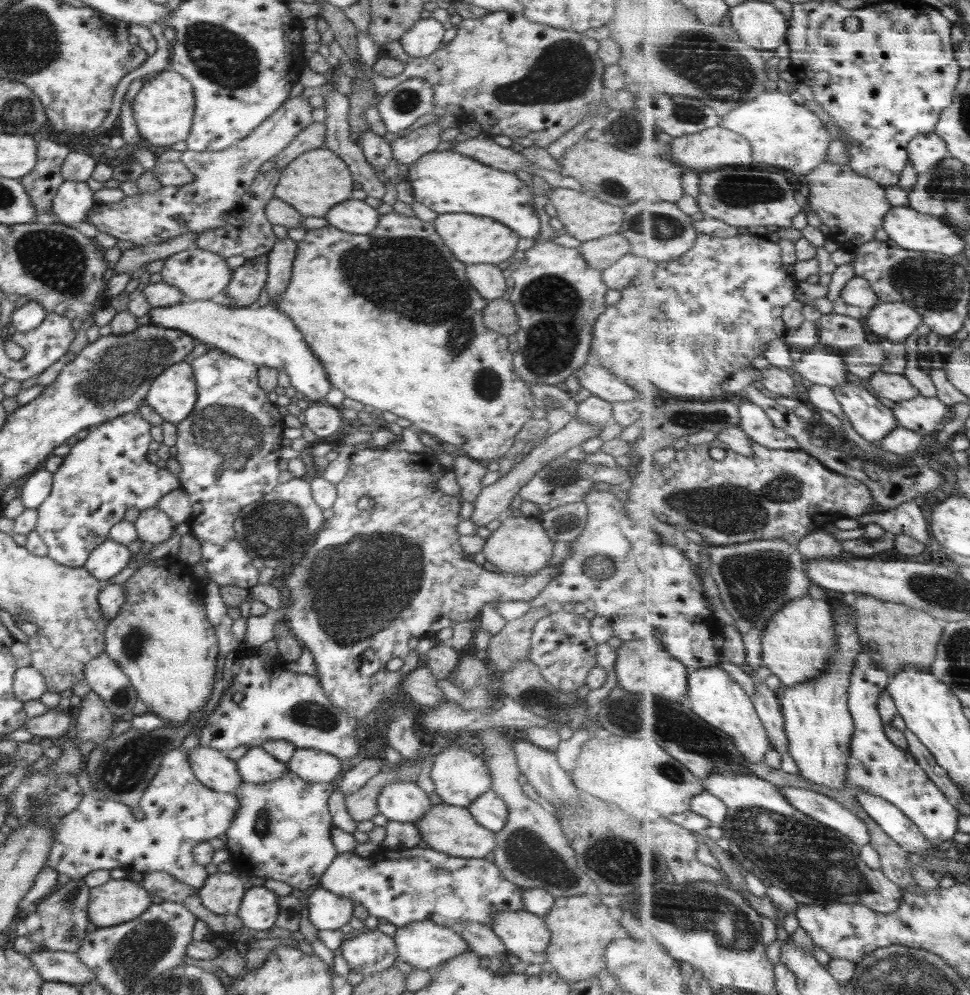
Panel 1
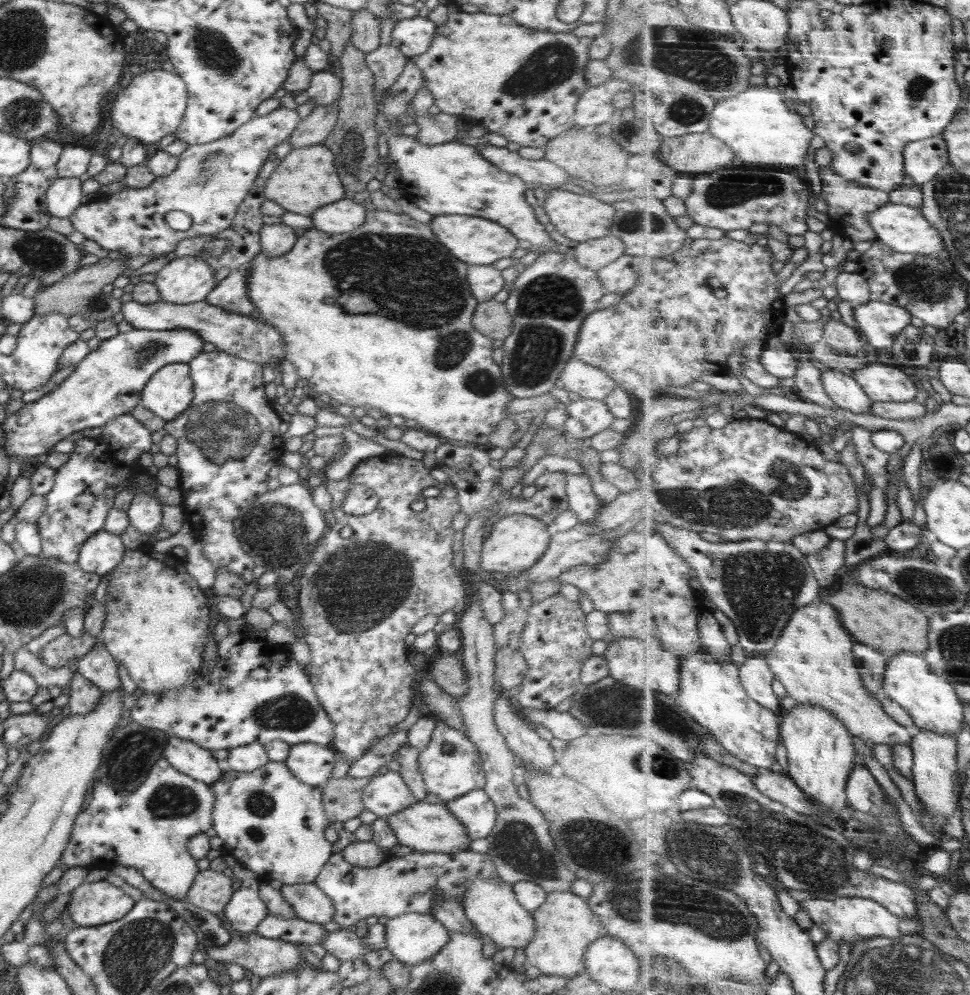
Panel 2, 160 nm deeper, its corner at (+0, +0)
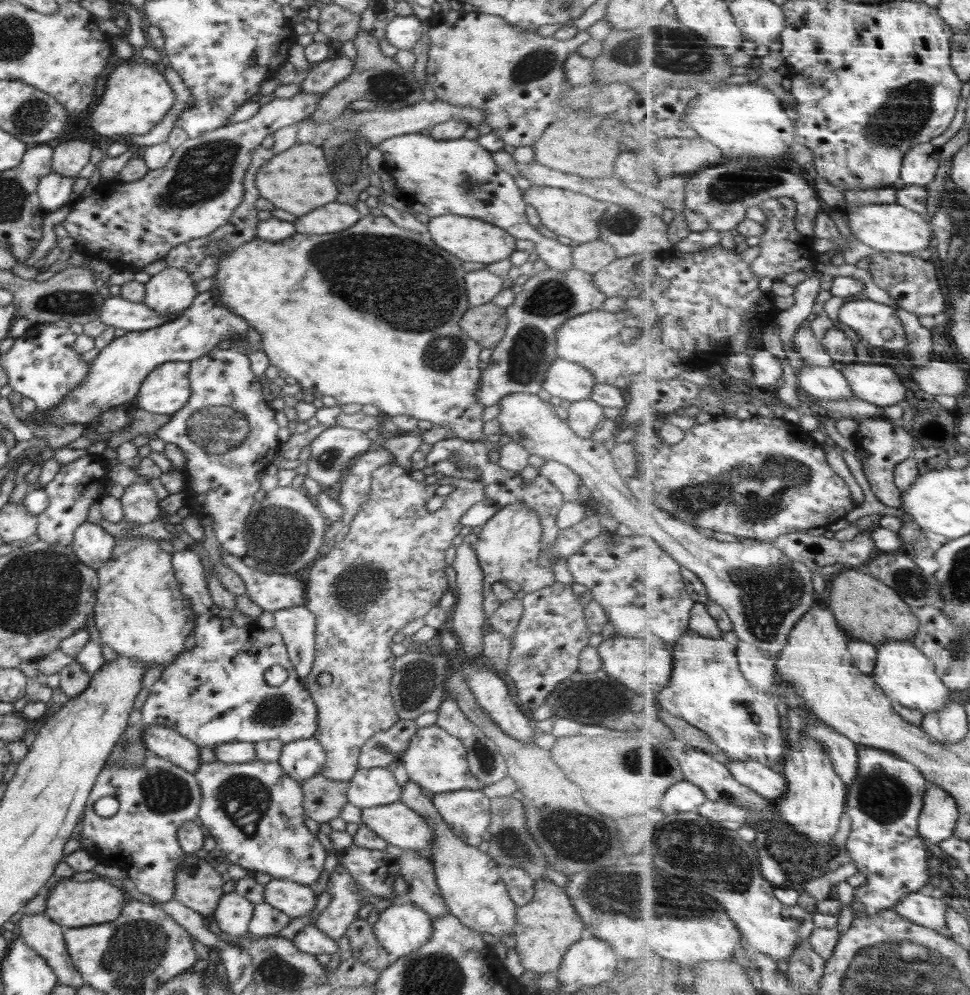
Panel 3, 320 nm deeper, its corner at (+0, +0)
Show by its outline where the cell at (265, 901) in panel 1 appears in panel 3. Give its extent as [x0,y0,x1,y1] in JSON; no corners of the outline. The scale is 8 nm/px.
[213,891,253,937]

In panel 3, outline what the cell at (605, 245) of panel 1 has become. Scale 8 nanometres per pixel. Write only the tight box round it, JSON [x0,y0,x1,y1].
[572,240,618,274]

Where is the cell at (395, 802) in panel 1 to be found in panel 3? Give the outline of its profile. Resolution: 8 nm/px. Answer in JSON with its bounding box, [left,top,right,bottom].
[347,768,402,808]

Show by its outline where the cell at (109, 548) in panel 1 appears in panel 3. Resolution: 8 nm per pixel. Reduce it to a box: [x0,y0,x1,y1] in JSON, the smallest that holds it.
[69,521,115,572]

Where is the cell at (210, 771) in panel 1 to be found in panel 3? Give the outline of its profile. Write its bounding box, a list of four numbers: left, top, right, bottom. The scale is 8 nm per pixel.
[142,725,202,775]

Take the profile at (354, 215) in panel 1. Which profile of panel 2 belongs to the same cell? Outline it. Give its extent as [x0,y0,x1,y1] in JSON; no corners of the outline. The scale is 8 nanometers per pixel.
[310,199,366,234]

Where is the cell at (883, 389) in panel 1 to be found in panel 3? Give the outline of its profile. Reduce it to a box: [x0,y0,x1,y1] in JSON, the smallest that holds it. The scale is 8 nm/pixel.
[843,364,908,406]

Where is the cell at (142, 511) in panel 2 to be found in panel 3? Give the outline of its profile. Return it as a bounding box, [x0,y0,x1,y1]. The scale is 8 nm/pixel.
[120,481,159,524]

